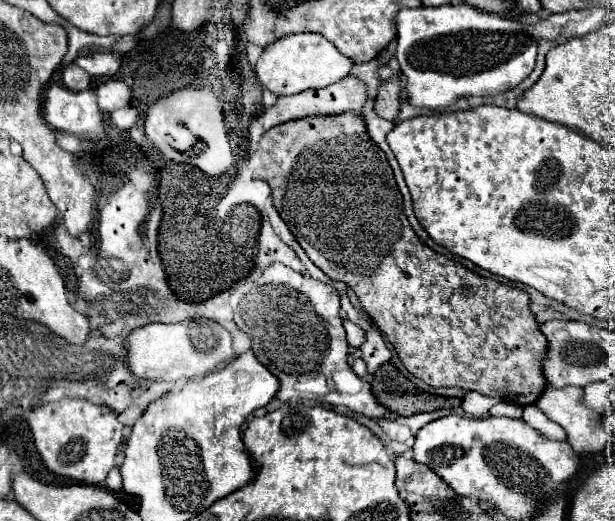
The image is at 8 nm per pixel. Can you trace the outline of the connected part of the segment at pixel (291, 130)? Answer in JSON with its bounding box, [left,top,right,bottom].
[248,113,548,405]

